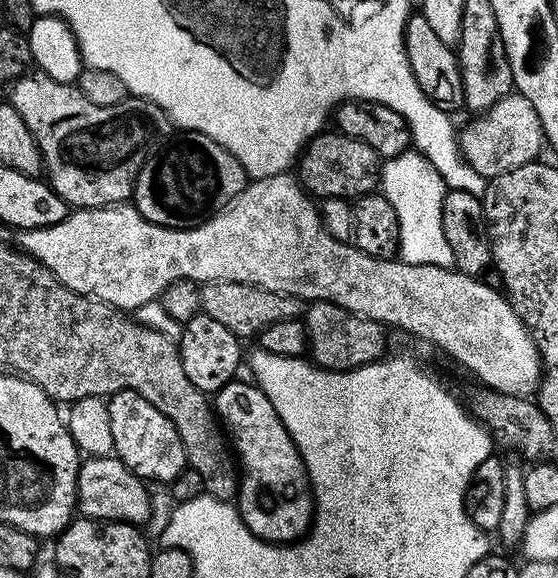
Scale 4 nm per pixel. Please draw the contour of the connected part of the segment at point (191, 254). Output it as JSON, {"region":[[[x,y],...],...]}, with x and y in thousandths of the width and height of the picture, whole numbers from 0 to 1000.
{"region":[[[502,298],[498,304],[480,304],[470,311],[453,311],[441,317],[439,327],[398,367],[389,369],[387,374],[376,374],[373,381],[351,391],[337,394],[294,394],[258,381],[246,369],[246,362],[237,356],[204,356],[199,360],[131,363],[125,365],[113,384],[106,384],[99,391],[38,398],[29,403],[29,408],[32,415],[29,415],[29,420],[38,434],[50,436],[72,457],[84,460],[84,467],[91,467],[91,474],[99,474],[99,481],[113,495],[120,495],[129,505],[140,505],[143,512],[165,512],[168,519],[181,519],[185,524],[199,528],[201,533],[219,536],[249,535],[263,522],[283,517],[290,502],[299,495],[306,495],[315,484],[435,488],[437,491],[455,491],[471,502],[505,505],[509,512],[529,512],[541,522],[559,522],[563,519],[600,522],[600,529],[615,529],[615,536],[629,536],[629,543],[638,547],[670,554],[695,564],[699,569],[720,567],[722,573],[735,574],[737,580],[749,581],[751,587],[763,588],[765,593],[778,595],[783,602],[792,602],[815,628],[828,630],[844,649],[857,651],[869,663],[864,666],[871,673],[885,678],[948,689],[961,680],[970,661],[970,614],[962,611],[959,592],[952,585],[952,578],[941,569],[941,559],[927,548],[923,536],[912,528],[912,521],[905,517],[903,510],[889,497],[884,500],[880,493],[867,491],[867,483],[839,478],[814,467],[810,462],[789,464],[783,458],[737,458],[728,457],[717,446],[681,450],[676,443],[667,443],[651,433],[643,433],[631,420],[616,422],[600,412],[593,412],[593,405],[582,394],[582,386],[575,381],[575,369],[563,341],[541,325],[538,310],[518,298]]]}

